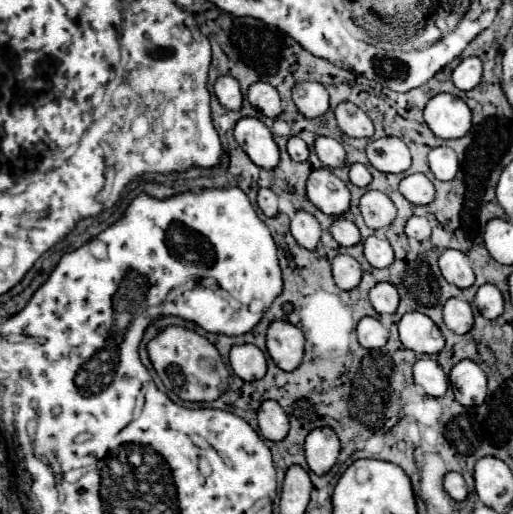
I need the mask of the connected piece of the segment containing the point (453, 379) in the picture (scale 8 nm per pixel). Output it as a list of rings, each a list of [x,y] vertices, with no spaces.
[[[460,361],[450,371],[450,383],[454,389],[454,397],[464,407],[482,405],[488,393],[486,373],[474,361]]]

